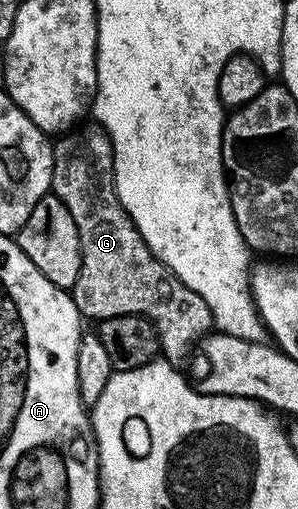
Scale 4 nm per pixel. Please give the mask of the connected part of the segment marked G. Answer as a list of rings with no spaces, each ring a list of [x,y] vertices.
[[[89,121],[86,127],[82,125],[74,126],[72,129],[64,132],[60,136],[61,140],[53,143],[53,186],[52,194],[59,197],[59,201],[63,201],[63,205],[67,205],[67,213],[71,213],[71,217],[75,221],[75,229],[79,229],[79,241],[81,242],[81,268],[79,269],[79,277],[75,281],[75,285],[71,289],[71,294],[75,305],[81,310],[82,316],[86,320],[100,321],[102,319],[110,319],[111,317],[119,317],[120,315],[142,315],[144,319],[150,319],[153,327],[157,330],[157,336],[161,342],[160,354],[164,356],[170,364],[181,365],[181,362],[188,357],[193,351],[193,346],[200,344],[205,336],[214,330],[213,314],[207,305],[207,301],[203,297],[199,297],[199,293],[195,293],[190,287],[185,287],[183,281],[179,281],[179,277],[175,275],[172,269],[159,261],[153,255],[153,250],[143,241],[143,237],[139,233],[137,226],[131,221],[131,217],[127,213],[127,209],[123,209],[123,205],[119,201],[119,197],[115,193],[115,185],[113,184],[113,146],[109,140],[108,133],[102,129],[96,122]]]

